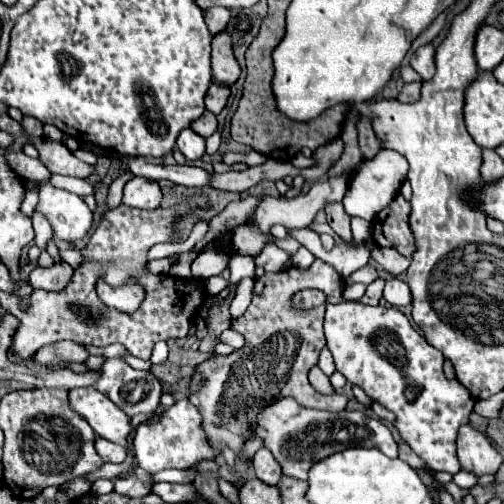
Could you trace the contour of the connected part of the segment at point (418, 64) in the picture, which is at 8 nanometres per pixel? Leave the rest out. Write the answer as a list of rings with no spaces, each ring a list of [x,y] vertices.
[[[431,42],[419,46],[417,52],[415,52],[413,58],[411,58],[411,66],[413,66],[413,70],[415,70],[423,80],[433,78],[433,74],[435,74],[435,46],[433,46]]]

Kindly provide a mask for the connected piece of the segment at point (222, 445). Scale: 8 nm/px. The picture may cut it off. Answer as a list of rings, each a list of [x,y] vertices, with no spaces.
[[[315,260],[305,272],[293,266],[277,274],[263,274],[261,278],[255,278],[253,300],[245,314],[231,320],[231,330],[243,334],[245,346],[229,356],[207,358],[191,376],[187,398],[193,406],[197,406],[205,436],[209,438],[213,450],[223,452],[229,448],[239,454],[253,436],[257,414],[281,398],[295,398],[301,406],[315,410],[345,410],[347,396],[319,394],[307,380],[309,368],[317,364],[319,352],[325,346],[325,306],[309,312],[293,312],[289,298],[301,288],[319,288],[327,294],[331,304],[342,302],[344,285],[336,270],[325,262]]]

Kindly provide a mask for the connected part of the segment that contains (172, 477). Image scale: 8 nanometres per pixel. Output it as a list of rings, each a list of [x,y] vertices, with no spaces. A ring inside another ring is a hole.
[[[163,470],[153,476],[153,482],[179,482],[189,484],[193,480],[193,474],[189,470]]]

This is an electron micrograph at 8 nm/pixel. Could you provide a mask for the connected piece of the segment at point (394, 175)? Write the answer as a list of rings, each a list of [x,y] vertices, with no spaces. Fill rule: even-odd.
[[[383,148],[371,162],[361,162],[357,172],[355,172],[355,178],[349,180],[349,188],[347,188],[347,194],[343,198],[343,206],[345,206],[345,212],[349,216],[359,216],[359,218],[375,218],[379,210],[383,210],[391,198],[395,198],[399,194],[399,188],[401,188],[401,182],[405,180],[407,176],[407,162],[401,154],[397,154],[395,150],[389,150],[389,148]]]

